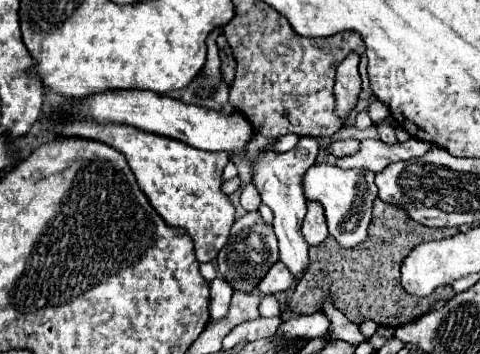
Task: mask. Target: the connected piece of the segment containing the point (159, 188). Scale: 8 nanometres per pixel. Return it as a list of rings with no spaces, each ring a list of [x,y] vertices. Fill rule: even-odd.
[[[48,92],[42,106],[42,128],[52,128],[58,136],[96,138],[120,150],[126,156],[138,186],[150,198],[150,204],[164,218],[164,222],[174,228],[184,228],[190,234],[190,238],[194,240],[198,262],[212,262],[222,250],[222,246],[228,242],[230,228],[236,222],[236,210],[230,198],[222,194],[222,170],[230,162],[230,156],[226,152],[198,150],[180,140],[142,132],[132,126],[120,126],[120,124],[98,126],[76,118],[74,122],[72,118],[68,118],[64,126],[58,124],[52,126],[50,124],[52,112],[64,106],[66,106],[66,96]]]

